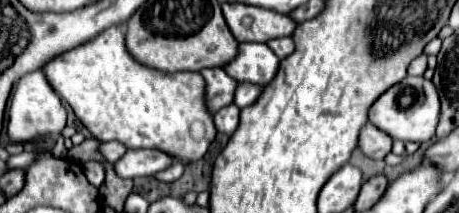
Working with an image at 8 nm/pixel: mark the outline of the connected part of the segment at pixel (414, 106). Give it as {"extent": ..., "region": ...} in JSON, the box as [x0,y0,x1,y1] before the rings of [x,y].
{"extent":[369,76,441,144],"region":[[[407,76],[403,78],[403,82],[399,82],[399,86],[391,86],[391,90],[387,90],[387,94],[383,94],[383,98],[375,102],[375,106],[371,106],[369,120],[383,132],[389,132],[393,140],[401,140],[401,142],[411,140],[423,144],[435,136],[439,114],[441,114],[441,104],[435,84],[427,78]]]}

